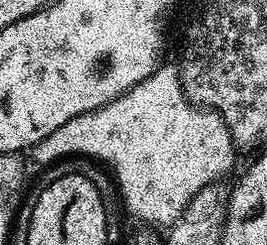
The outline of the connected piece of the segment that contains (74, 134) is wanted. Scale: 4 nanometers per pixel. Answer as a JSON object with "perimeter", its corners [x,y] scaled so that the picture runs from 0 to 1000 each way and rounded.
{"perimeter":[[[629,257],[603,261],[532,339],[517,339],[442,404],[397,420],[378,445],[292,469],[262,486],[262,502],[232,502],[217,535],[172,551],[172,567],[116,596],[116,624],[150,682],[176,682],[243,641],[326,641],[401,682],[434,743],[461,849],[476,865],[483,853],[517,898],[547,902],[562,927],[655,918],[760,767],[839,731],[824,722],[865,698],[891,637],[839,490],[794,449],[704,412],[674,339],[670,278]]]}

